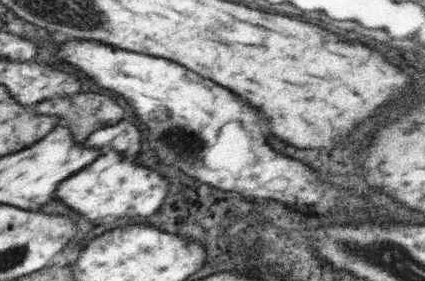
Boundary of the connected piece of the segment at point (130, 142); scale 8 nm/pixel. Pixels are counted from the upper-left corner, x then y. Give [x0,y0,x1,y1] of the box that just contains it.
[84,119,140,157]

